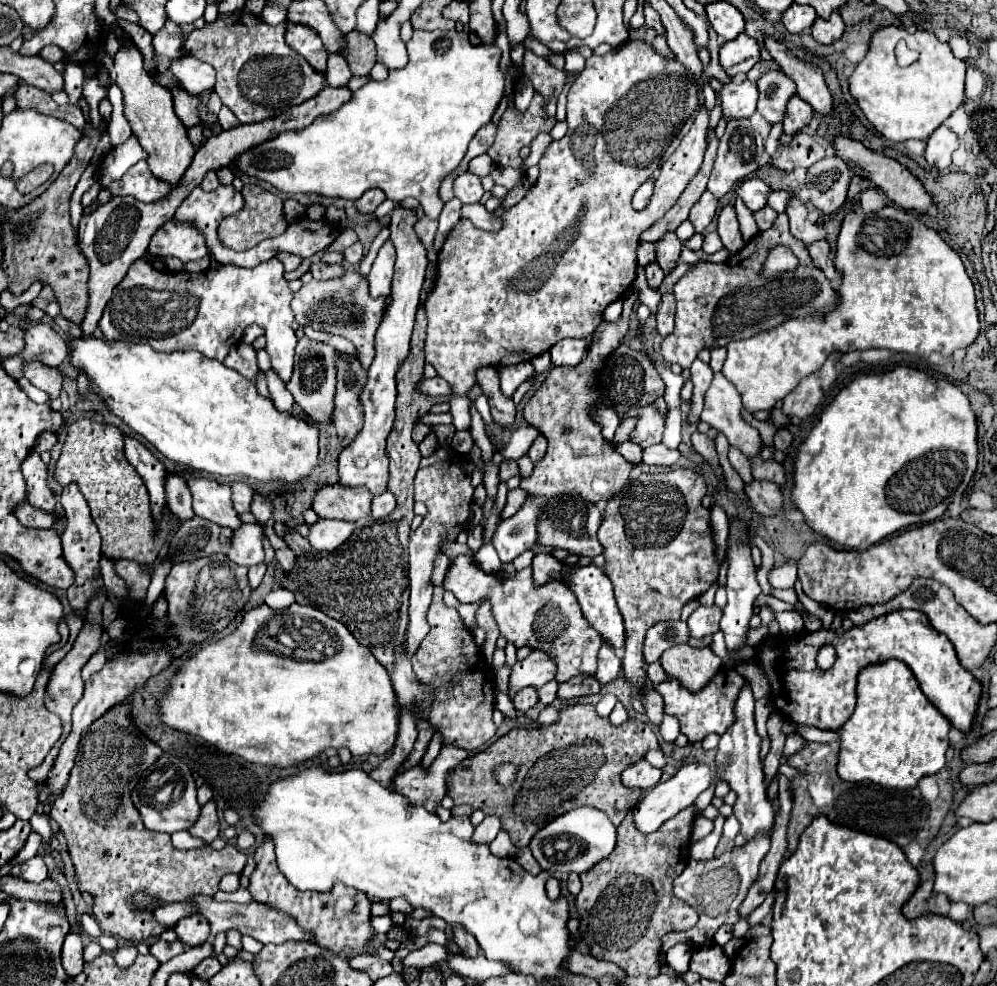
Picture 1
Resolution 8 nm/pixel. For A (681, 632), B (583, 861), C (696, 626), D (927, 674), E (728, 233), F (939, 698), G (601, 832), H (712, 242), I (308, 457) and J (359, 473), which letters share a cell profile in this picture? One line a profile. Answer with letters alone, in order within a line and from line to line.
A
B G
C
D F
E
H
I
J

